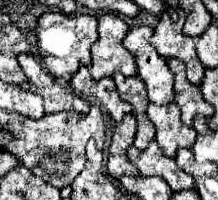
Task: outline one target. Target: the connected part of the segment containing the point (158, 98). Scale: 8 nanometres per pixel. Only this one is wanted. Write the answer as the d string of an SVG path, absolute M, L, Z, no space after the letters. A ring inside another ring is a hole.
M136 26L126 34L124 46L136 60L138 76L146 84L150 102L162 106L174 102L174 74L150 44L152 34L154 30L150 26Z

